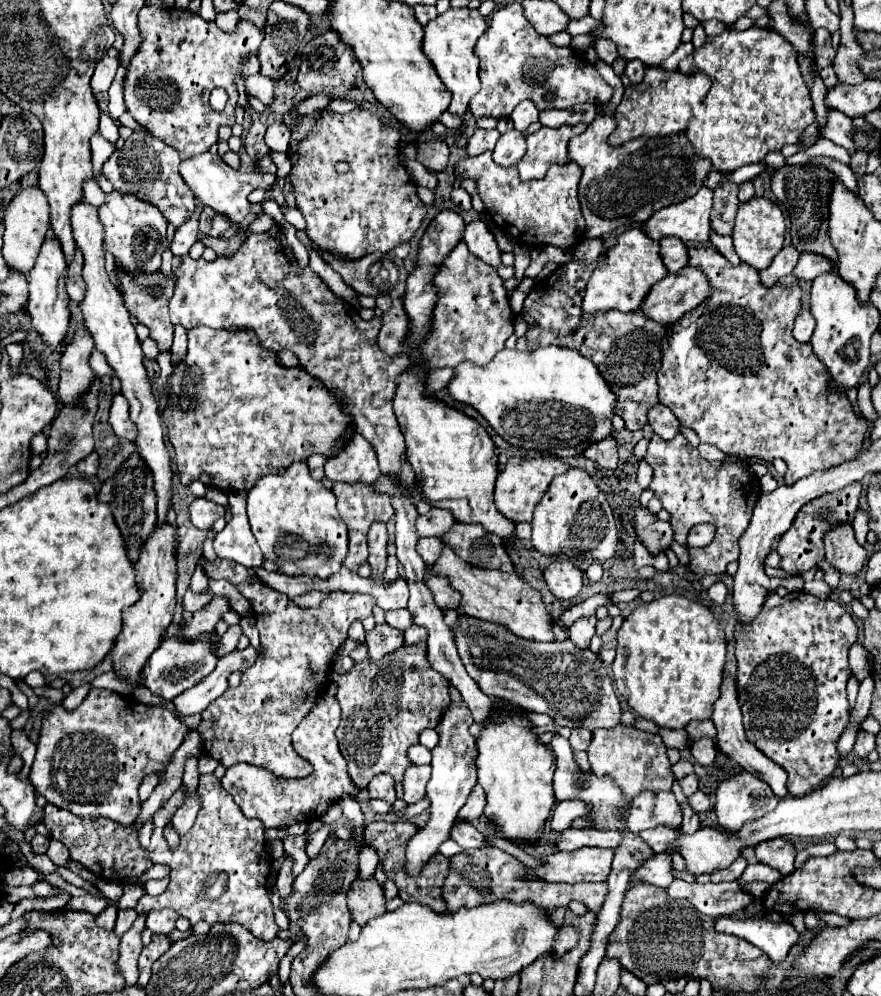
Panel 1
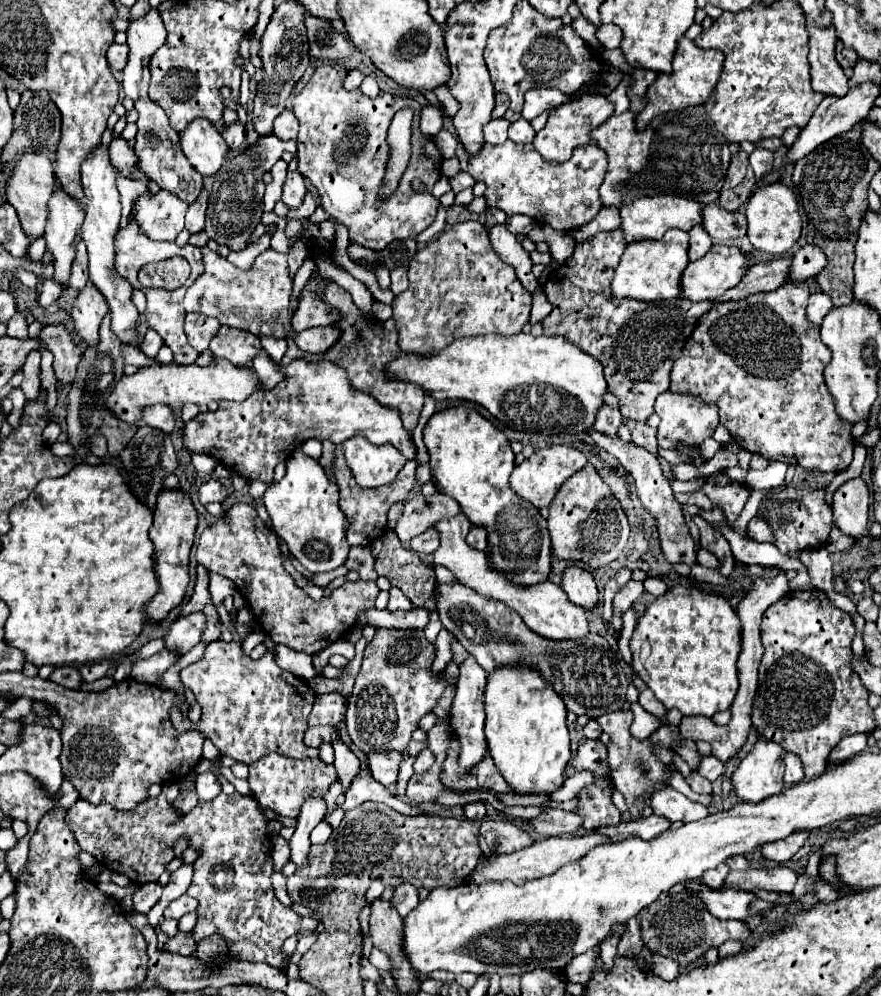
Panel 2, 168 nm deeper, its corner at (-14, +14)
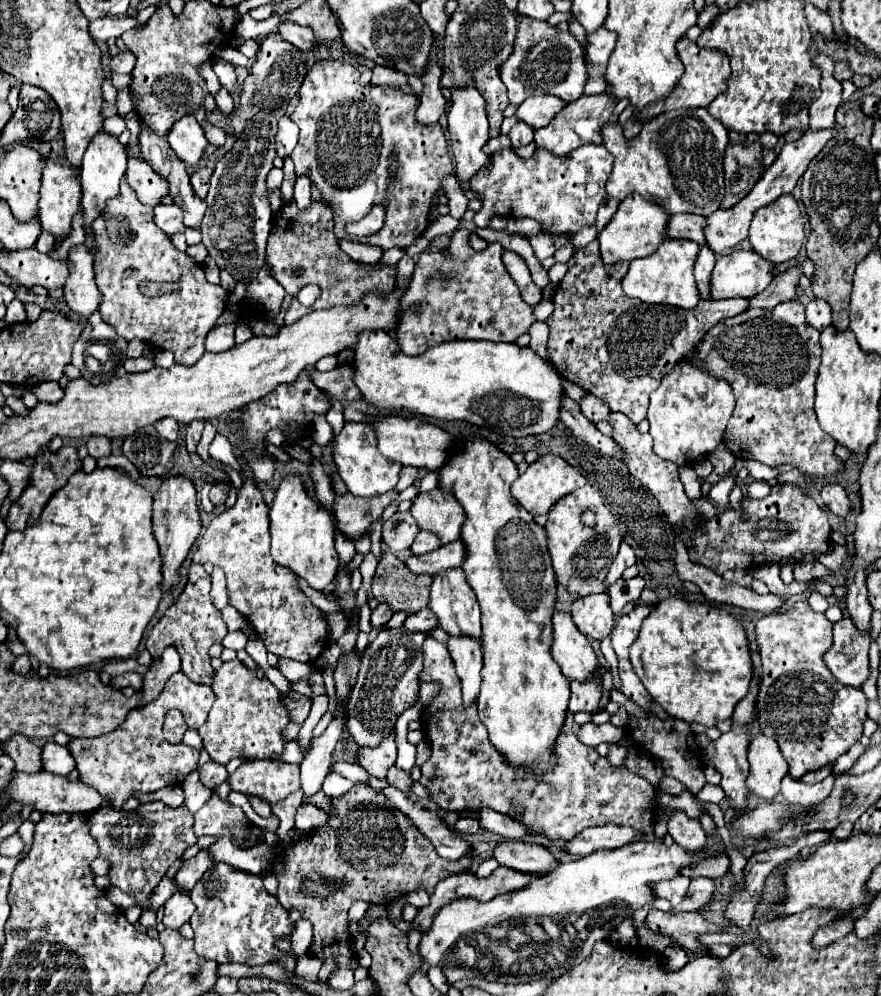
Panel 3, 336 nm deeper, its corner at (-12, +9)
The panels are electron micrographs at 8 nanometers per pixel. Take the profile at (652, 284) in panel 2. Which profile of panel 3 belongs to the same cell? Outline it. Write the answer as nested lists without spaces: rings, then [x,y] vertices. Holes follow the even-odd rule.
[[[666,239],[656,253],[630,263],[630,269],[622,279],[624,293],[644,303],[664,303],[682,309],[696,307],[696,303],[700,301],[700,293],[696,289],[692,269],[694,269],[698,249],[700,249],[698,243],[690,239]]]

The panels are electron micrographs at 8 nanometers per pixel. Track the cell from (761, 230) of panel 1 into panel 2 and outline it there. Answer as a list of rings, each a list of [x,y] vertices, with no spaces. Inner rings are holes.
[[[782,182],[756,190],[746,204],[746,218],[748,218],[748,238],[754,244],[754,248],[772,256],[788,252],[802,232],[802,216],[798,212],[798,200],[794,192]]]

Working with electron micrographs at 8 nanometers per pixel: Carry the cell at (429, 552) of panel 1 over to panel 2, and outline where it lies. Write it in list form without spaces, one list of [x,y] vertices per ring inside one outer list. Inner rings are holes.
[[[428,528],[426,532],[418,534],[416,538],[410,540],[410,546],[414,552],[418,554],[434,554],[436,548],[440,546],[440,538],[438,538],[438,532],[434,532],[432,528]]]

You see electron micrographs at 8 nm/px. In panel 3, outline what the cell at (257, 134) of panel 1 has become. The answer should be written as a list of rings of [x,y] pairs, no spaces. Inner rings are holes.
[[[270,33],[266,39],[260,43],[260,51],[256,55],[256,61],[250,69],[250,77],[244,81],[242,93],[240,93],[240,107],[230,115],[222,115],[216,111],[214,115],[208,115],[206,119],[226,131],[232,131],[240,135],[244,127],[248,127],[248,121],[258,113],[258,111],[268,111],[268,109],[280,109],[286,107],[298,93],[302,81],[306,75],[306,59],[304,53],[298,47],[292,47],[292,43],[280,39],[278,33]]]

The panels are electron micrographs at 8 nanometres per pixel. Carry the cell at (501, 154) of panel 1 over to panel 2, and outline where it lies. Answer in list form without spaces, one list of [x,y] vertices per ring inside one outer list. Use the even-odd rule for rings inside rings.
[[[524,118],[512,122],[510,128],[508,128],[508,138],[514,140],[514,142],[522,142],[522,144],[524,144],[524,142],[532,142],[534,136],[536,136],[534,128],[532,128],[530,122],[524,120]]]

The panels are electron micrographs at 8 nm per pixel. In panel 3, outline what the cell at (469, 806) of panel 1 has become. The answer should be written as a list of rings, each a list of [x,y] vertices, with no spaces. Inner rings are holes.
[[[460,817],[456,823],[456,831],[460,833],[478,833],[480,823],[476,823],[474,817]]]

